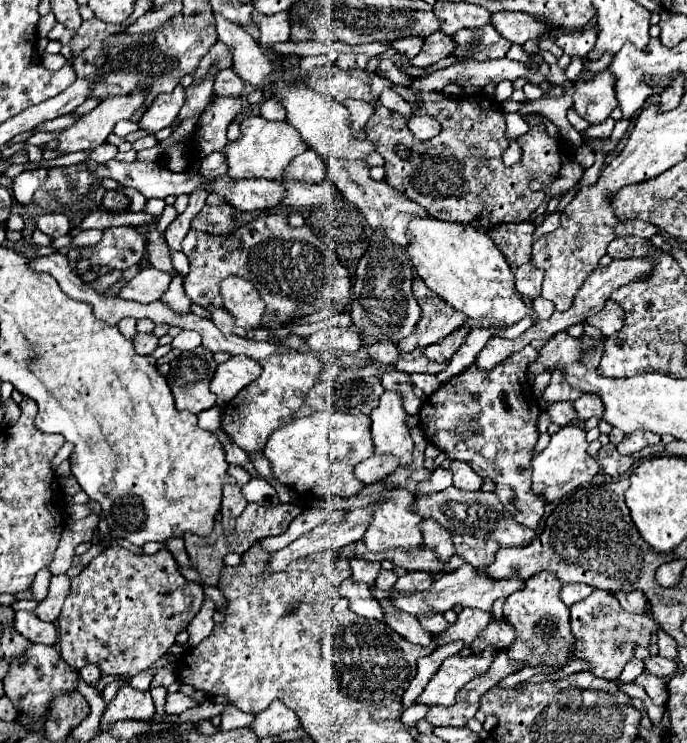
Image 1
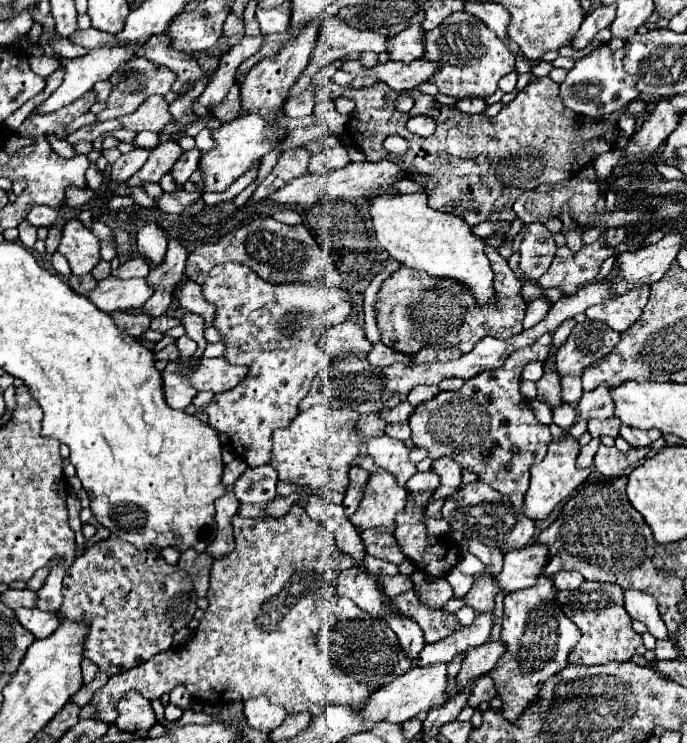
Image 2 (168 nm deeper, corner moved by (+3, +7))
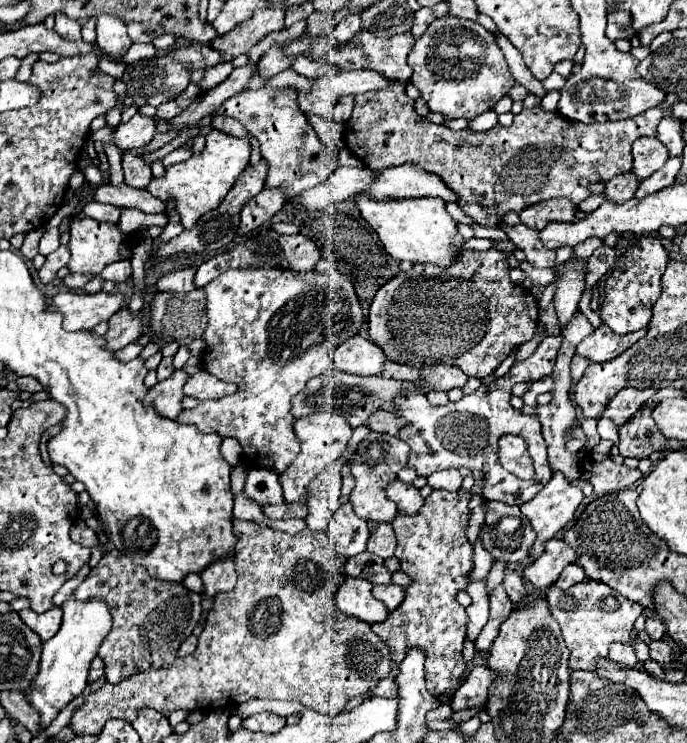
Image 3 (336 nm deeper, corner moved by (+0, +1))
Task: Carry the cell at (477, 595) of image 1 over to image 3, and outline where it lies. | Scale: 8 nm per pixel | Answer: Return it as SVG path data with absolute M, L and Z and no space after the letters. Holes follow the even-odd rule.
M553 538L547 542L545 552L531 562L523 578L533 586L533 588L547 588L553 586L561 574L561 570L577 560L577 550L567 546L561 538Z

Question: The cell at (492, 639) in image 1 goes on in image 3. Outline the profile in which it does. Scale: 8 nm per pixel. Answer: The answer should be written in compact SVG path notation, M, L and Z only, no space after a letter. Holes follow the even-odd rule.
M477 666L469 672L467 680L457 688L453 694L451 706L455 712L465 710L465 708L483 708L487 698L489 698L489 688L493 684L495 672L487 666Z

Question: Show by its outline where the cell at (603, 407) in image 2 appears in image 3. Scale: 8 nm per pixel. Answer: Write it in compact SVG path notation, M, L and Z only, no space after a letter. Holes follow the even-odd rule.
M623 388L621 392L617 392L617 396L611 400L609 408L603 412L605 418L611 418L617 426L625 424L653 394L657 392L657 388L645 388L645 390L637 390L637 388Z

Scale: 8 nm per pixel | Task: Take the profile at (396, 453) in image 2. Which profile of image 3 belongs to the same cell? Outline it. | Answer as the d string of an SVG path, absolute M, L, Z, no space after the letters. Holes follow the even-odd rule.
M395 480L393 484L387 486L387 498L397 504L399 514L407 514L407 516L415 516L425 502L417 488L405 486L401 480Z

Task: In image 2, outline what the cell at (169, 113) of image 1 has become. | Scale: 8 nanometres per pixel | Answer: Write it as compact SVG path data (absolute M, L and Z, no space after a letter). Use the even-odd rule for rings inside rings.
M152 94L152 98L146 98L136 112L124 116L120 122L124 124L124 128L134 132L142 132L142 130L160 132L170 120L172 120L170 106L164 100L164 96Z

